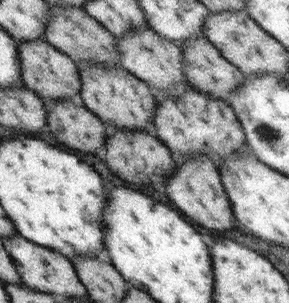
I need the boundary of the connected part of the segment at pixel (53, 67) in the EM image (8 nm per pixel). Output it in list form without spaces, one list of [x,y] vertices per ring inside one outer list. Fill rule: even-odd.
[[[46,38],[34,41],[20,41],[20,57],[23,58],[24,85],[34,89],[46,99],[74,99],[83,92],[83,77],[79,62],[72,59]]]

